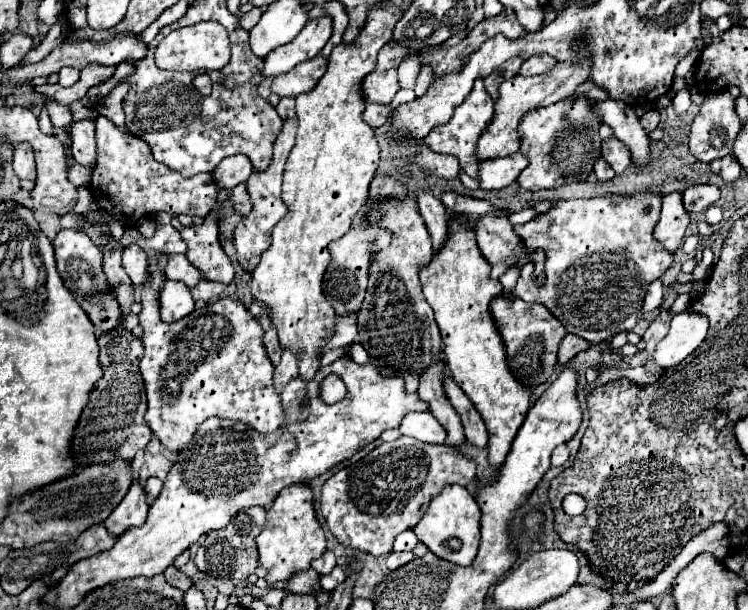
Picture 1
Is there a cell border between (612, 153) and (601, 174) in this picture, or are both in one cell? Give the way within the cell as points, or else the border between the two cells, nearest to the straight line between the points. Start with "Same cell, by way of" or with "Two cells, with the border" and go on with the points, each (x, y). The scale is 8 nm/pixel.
Two cells, with the border (601, 157), (604, 158), (604, 160), (606, 160), (606, 162), (608, 162), (608, 164), (610, 164), (610, 166), (614, 169), (615, 175)

